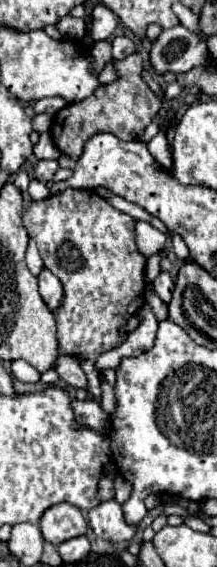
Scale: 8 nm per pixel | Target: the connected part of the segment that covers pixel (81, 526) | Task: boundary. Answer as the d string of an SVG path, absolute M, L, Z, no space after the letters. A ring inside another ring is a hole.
M59 503L45 511L45 515L39 521L39 527L41 527L45 541L59 545L67 539L85 535L87 521L85 521L81 509L77 509L75 505Z

